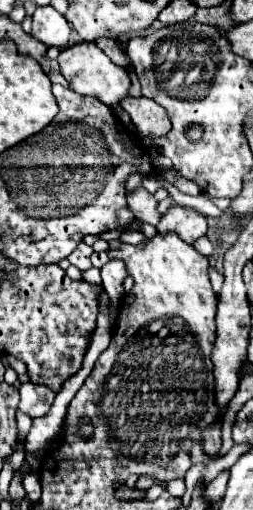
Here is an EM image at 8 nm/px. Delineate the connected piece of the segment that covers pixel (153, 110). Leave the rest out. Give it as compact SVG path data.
M123 97L121 107L143 137L145 135L161 137L171 131L171 119L169 119L167 111L163 111L163 107L157 105L155 101L149 101L145 97L141 97L141 99Z

